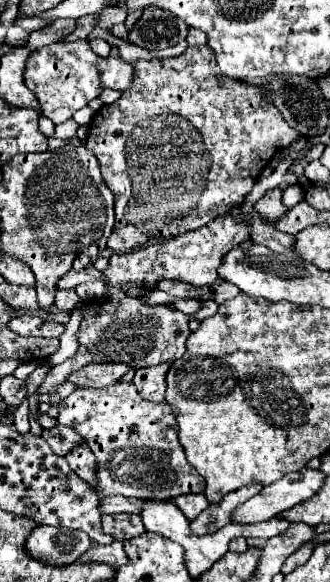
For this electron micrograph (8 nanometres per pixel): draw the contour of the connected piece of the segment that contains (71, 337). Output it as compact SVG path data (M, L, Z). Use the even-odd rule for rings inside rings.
M84 301L78 303L72 313L70 313L70 321L64 329L64 333L58 337L60 339L60 347L58 351L50 357L50 365L58 365L58 363L64 363L66 359L74 357L76 351L78 351L78 327L80 327L80 321L84 319Z

